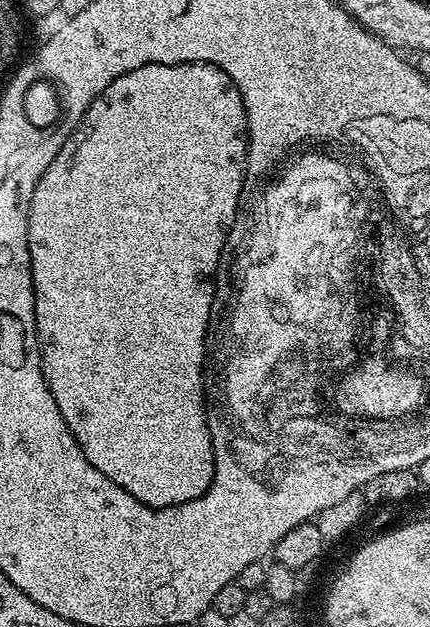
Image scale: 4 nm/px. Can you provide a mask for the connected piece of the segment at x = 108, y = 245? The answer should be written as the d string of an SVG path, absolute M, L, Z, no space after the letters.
M191 61L190 63L178 63L177 65L167 65L166 63L150 63L146 67L138 67L134 71L126 71L126 75L118 75L106 91L99 93L90 103L90 107L84 112L84 119L76 126L72 136L67 137L58 151L54 155L54 163L46 167L46 175L38 179L34 187L34 195L30 199L30 211L28 212L28 250L30 251L30 267L32 268L32 290L36 300L36 340L40 342L40 369L44 372L44 378L48 384L50 395L54 395L54 403L58 403L58 411L62 411L62 419L66 427L74 435L78 447L90 459L106 479L118 483L138 503L148 505L151 509L165 509L174 507L182 503L190 503L198 499L210 487L214 479L214 447L210 439L210 427L208 426L208 411L206 408L206 342L208 339L208 320L212 310L212 294L214 292L214 278L216 269L220 266L220 256L224 250L224 244L228 238L230 227L236 218L236 212L240 206L240 192L244 186L244 168L248 166L248 116L244 110L244 100L238 91L238 87L222 71L213 65L207 65L201 61Z

